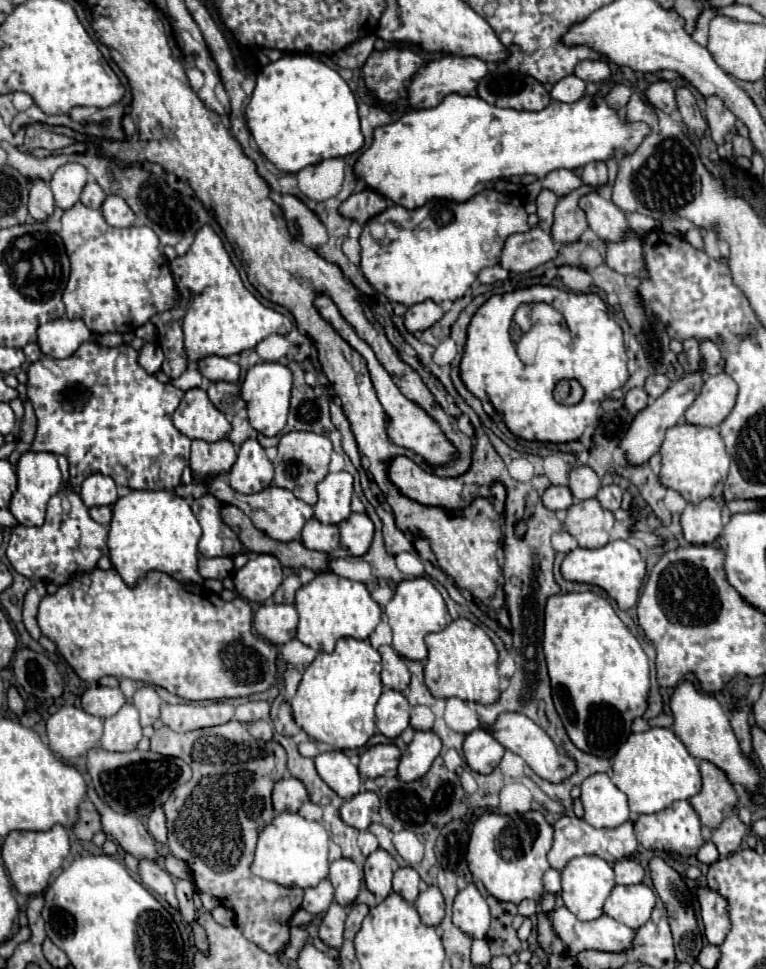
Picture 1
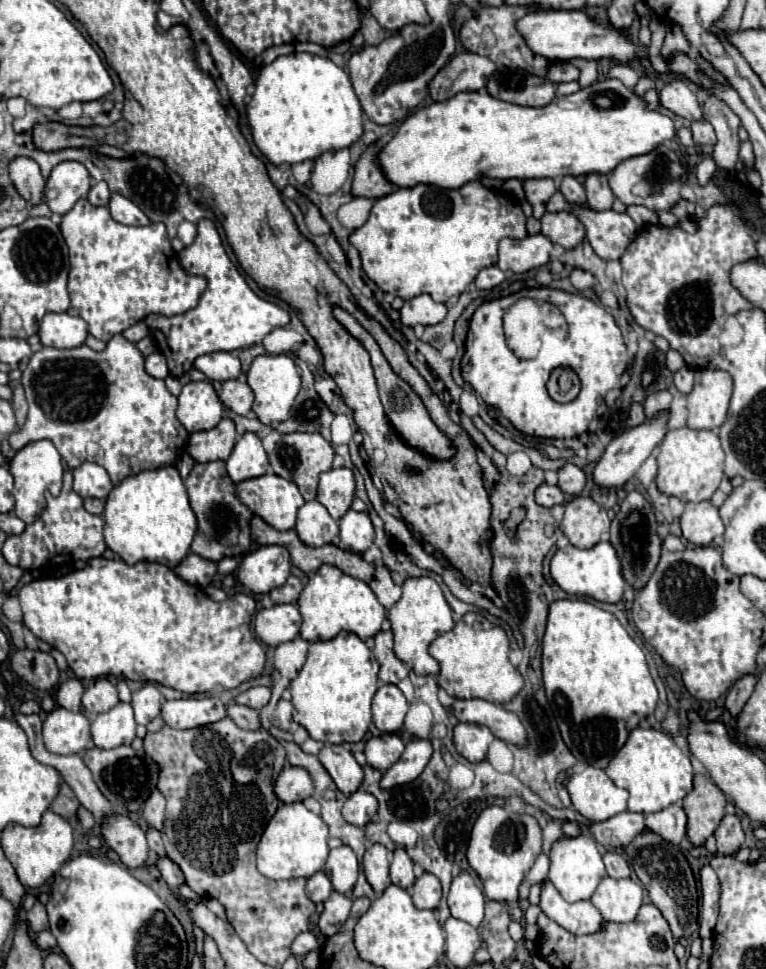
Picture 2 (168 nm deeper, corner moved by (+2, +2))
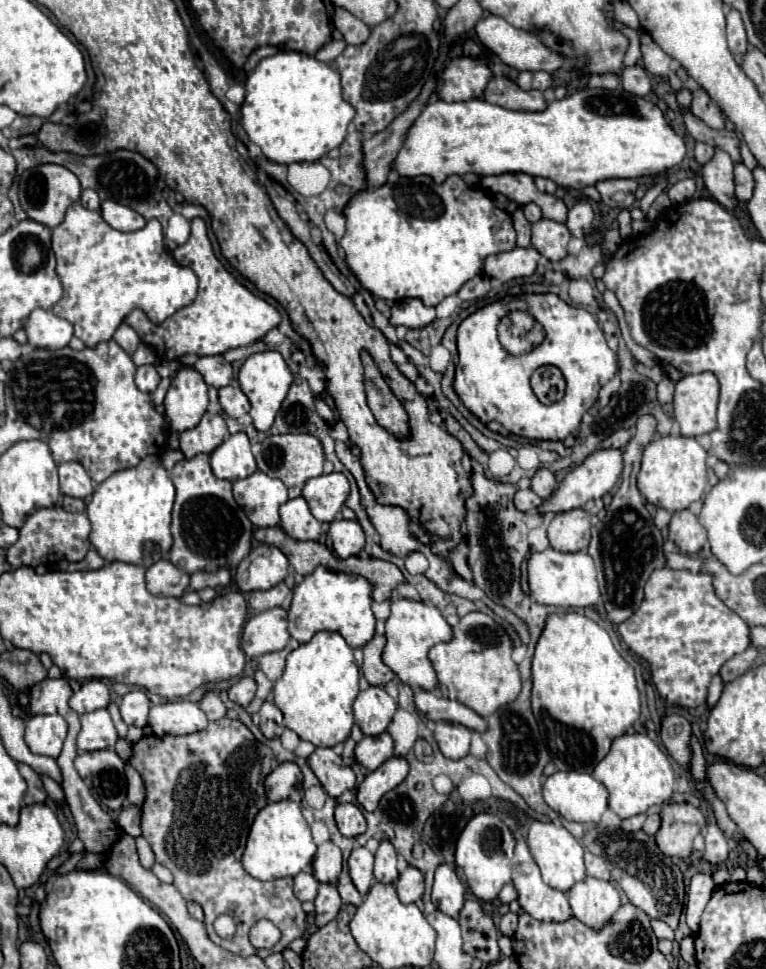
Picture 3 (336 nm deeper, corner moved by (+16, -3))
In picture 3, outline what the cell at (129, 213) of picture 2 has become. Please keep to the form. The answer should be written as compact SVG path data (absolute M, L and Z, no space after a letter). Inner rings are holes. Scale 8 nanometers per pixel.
M104 201L100 213L102 213L104 221L118 231L138 231L146 225L146 219L140 213L136 213L134 209L128 209L126 205L120 205L116 201Z

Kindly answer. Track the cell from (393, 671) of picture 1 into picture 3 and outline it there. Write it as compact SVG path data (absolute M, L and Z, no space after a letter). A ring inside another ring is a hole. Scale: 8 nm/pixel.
M374 635L374 639L364 645L364 663L362 663L362 671L364 677L370 685L380 685L384 687L388 681L392 681L396 675L392 669L388 669L382 661L382 651L386 645L386 637L384 635Z

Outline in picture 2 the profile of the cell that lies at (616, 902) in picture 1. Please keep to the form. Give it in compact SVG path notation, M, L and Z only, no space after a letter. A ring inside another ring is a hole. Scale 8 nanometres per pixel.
M604 878L592 896L592 904L600 910L606 922L632 922L642 906L644 888L630 880Z

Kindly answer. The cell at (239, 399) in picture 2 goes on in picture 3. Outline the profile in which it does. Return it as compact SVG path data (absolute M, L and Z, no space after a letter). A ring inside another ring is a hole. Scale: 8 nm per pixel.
M234 385L222 387L222 389L218 389L218 395L220 395L220 405L222 405L226 415L238 419L238 417L242 417L244 413L250 411L250 401L242 393L240 387L234 387Z

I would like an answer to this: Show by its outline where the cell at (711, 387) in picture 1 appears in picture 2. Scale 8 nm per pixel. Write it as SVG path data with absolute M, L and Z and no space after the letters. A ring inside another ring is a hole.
M698 370L694 388L688 394L688 426L696 430L714 430L726 420L728 402L732 396L732 376L724 370Z

